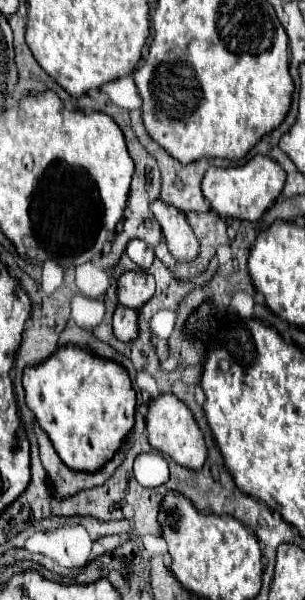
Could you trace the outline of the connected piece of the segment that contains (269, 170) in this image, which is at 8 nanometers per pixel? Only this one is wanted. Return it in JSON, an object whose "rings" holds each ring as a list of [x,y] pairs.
{"rings":[[[256,155],[242,167],[210,167],[202,179],[202,193],[210,203],[210,209],[216,211],[220,217],[246,219],[254,223],[282,193],[284,181],[286,173],[276,161],[264,155]]]}

